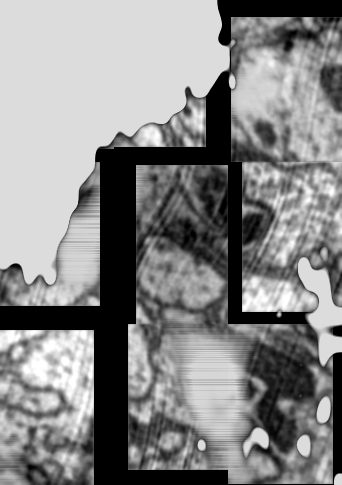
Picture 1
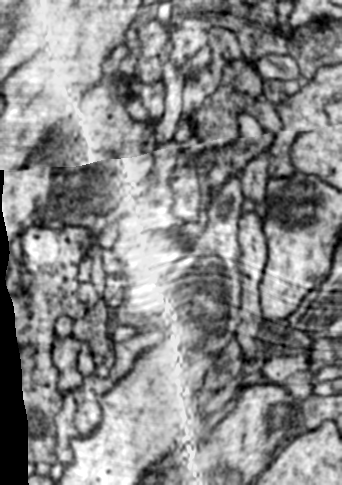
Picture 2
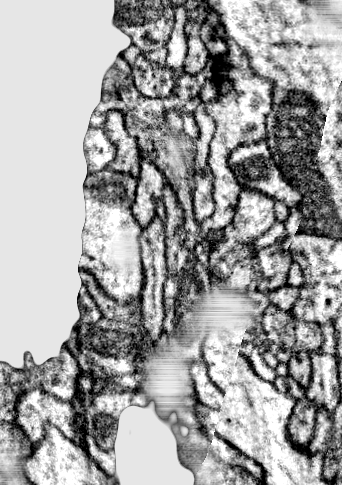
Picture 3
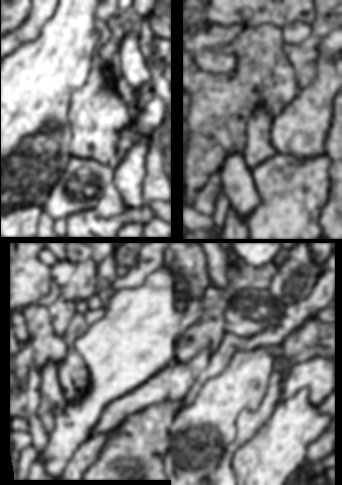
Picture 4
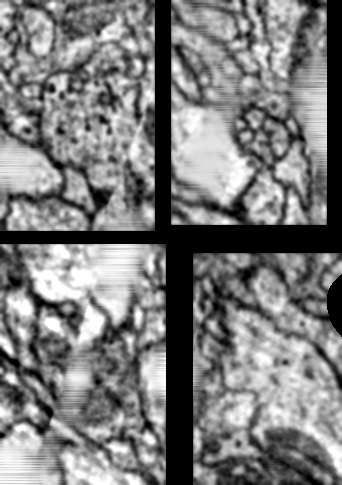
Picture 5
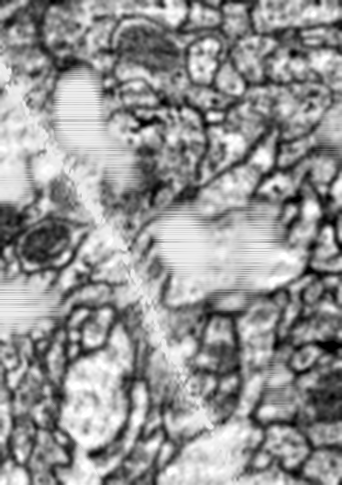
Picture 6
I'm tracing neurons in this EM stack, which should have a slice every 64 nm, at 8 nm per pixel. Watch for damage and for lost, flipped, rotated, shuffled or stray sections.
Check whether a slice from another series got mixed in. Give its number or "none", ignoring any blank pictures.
1

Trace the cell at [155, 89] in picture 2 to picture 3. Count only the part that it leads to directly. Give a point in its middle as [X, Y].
[146, 121]

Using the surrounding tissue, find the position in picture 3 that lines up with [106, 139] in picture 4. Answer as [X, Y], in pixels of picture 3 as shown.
[227, 127]

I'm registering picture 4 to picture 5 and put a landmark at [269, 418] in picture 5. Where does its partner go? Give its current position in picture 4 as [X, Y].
[55, 123]

